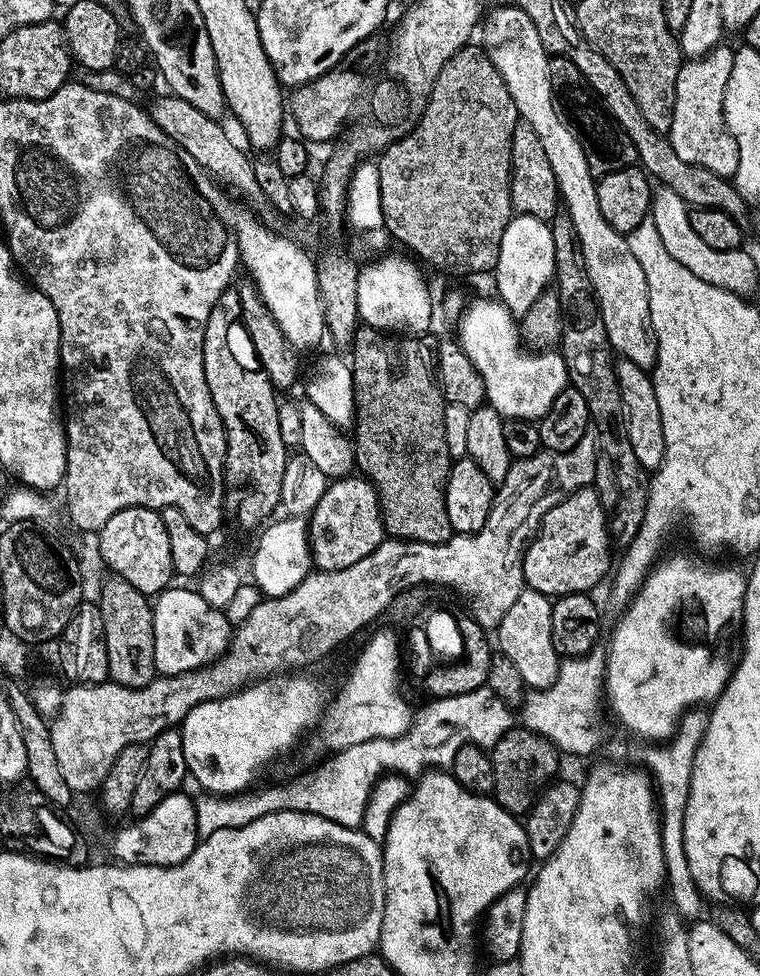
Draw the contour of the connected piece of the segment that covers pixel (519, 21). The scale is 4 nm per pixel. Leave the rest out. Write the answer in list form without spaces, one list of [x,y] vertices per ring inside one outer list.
[[[504,4],[490,16],[487,15],[482,32],[483,28],[483,45],[510,90],[519,119],[534,126],[534,134],[538,134],[542,141],[546,158],[550,158],[562,208],[574,222],[611,351],[642,369],[651,369],[656,362],[656,337],[652,334],[650,322],[646,274],[642,274],[642,266],[638,266],[638,258],[634,258],[625,233],[614,230],[614,226],[602,218],[602,210],[598,210],[596,180],[590,174],[590,166],[578,138],[572,133],[571,123],[558,107],[558,97],[550,78],[550,54],[542,46],[537,27],[530,22],[525,11]]]

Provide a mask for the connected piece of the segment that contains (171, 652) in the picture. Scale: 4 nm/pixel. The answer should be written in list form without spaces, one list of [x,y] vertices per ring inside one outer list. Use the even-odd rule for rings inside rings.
[[[169,586],[155,597],[152,604],[152,617],[154,618],[154,662],[156,671],[161,676],[177,676],[183,672],[189,672],[195,668],[201,668],[204,664],[213,664],[219,660],[228,649],[230,639],[230,627],[225,613],[218,608],[211,608],[205,602],[199,591],[188,588],[176,588]]]

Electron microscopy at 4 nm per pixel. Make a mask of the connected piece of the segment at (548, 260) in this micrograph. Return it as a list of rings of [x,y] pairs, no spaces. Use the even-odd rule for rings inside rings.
[[[513,215],[502,234],[502,246],[498,250],[498,262],[494,269],[496,292],[501,304],[514,314],[523,314],[553,283],[556,275],[554,238],[549,221],[533,216]]]

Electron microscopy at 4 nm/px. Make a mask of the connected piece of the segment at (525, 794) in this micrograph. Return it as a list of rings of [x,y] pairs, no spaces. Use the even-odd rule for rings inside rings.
[[[512,726],[492,747],[490,757],[493,766],[494,799],[511,816],[520,818],[532,809],[538,793],[557,775],[555,772],[560,768],[562,753],[545,736],[523,726]]]

